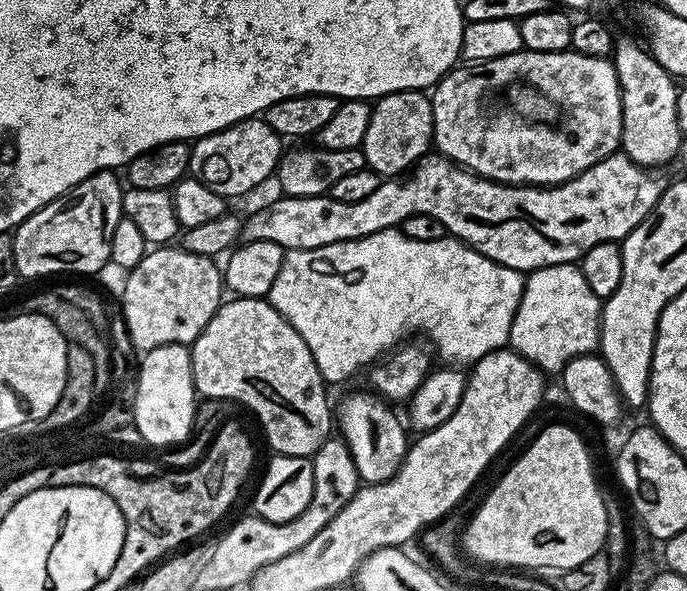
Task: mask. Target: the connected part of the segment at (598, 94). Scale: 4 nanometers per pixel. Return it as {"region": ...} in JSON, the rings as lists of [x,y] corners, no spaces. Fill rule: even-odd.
{"region":[[[519,50],[508,56],[496,57],[480,63],[457,66],[443,76],[430,92],[432,101],[432,143],[439,155],[447,156],[453,164],[458,164],[468,171],[476,173],[484,180],[496,180],[499,184],[518,184],[521,186],[551,186],[564,184],[582,174],[590,166],[602,162],[602,158],[613,156],[620,148],[622,138],[622,94],[616,68],[611,59],[603,56],[587,56],[581,52],[540,53]]]}

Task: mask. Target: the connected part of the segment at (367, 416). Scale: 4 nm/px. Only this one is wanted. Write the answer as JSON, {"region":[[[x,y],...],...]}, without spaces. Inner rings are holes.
{"region":[[[352,392],[341,402],[340,408],[338,404],[338,432],[354,458],[361,481],[364,484],[377,484],[394,478],[402,466],[408,452],[410,432],[405,421],[401,417],[400,421],[392,413],[393,405],[387,399],[368,392]]]}

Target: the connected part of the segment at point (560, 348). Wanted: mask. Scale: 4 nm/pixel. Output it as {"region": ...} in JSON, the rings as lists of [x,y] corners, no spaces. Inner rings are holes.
{"region":[[[575,263],[538,268],[527,273],[522,302],[510,326],[510,347],[545,374],[563,373],[571,360],[599,349],[601,307],[601,297],[586,286],[586,278]]]}

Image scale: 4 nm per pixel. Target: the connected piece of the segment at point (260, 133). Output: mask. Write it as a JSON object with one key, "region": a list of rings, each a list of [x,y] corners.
{"region":[[[262,118],[239,120],[221,132],[211,132],[192,144],[188,172],[225,198],[244,196],[276,171],[282,155],[282,137]]]}

